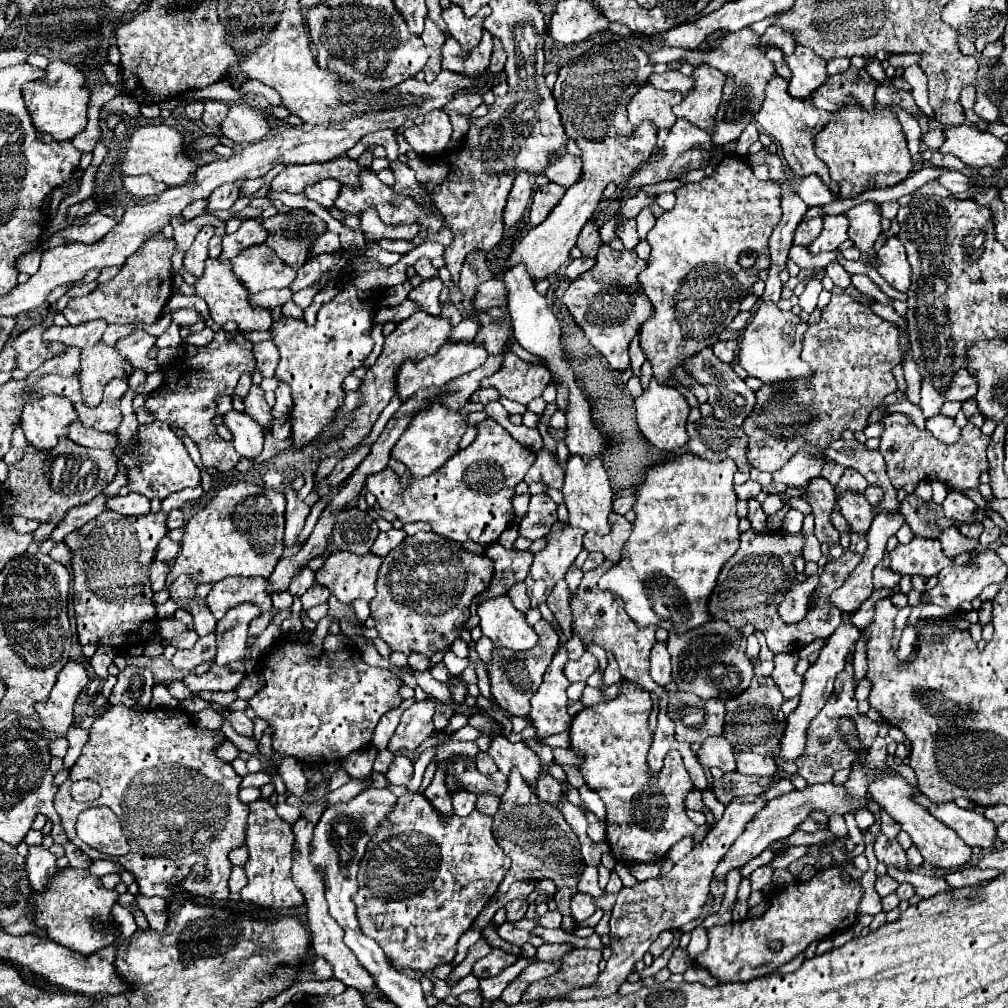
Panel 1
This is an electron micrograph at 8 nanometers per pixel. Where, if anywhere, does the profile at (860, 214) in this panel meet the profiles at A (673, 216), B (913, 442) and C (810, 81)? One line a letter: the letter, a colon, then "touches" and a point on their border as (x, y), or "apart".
A: apart
B: apart
C: apart

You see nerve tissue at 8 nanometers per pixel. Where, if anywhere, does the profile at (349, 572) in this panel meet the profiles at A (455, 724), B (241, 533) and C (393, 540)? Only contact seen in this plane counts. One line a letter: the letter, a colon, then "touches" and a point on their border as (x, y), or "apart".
A: apart
B: apart
C: touches (377, 554)

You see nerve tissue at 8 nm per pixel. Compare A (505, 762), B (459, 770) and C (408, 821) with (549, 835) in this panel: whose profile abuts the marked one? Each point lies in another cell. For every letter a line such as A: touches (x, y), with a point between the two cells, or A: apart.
A: touches (522, 777)
B: touches (506, 787)
C: touches (503, 851)

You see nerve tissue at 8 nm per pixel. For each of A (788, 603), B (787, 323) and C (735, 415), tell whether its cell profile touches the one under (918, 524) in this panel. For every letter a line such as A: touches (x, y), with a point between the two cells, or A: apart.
A: apart
B: apart
C: apart

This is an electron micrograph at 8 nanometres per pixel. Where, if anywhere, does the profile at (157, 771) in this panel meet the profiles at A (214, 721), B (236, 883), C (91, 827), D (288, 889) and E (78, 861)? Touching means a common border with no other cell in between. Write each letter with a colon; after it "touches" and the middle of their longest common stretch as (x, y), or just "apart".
A: touches (203, 727)
B: touches (228, 879)
C: touches (120, 826)
D: touches (246, 825)
E: touches (81, 850)

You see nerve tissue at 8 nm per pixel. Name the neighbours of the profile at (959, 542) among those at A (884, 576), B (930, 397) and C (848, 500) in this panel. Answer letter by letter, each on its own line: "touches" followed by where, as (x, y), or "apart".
A: apart
B: apart
C: apart

